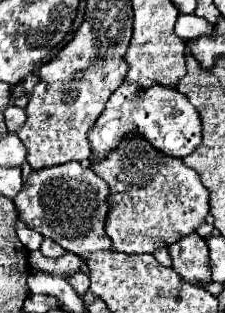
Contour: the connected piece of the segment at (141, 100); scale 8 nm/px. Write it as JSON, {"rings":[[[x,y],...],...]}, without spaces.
{"rings":[[[124,79],[122,85],[110,95],[106,109],[100,113],[94,127],[88,131],[88,141],[92,149],[92,155],[88,159],[90,165],[94,167],[96,163],[104,161],[108,153],[112,153],[126,137],[142,137],[160,153],[182,159],[194,153],[202,143],[200,113],[192,107],[188,97],[174,87],[154,83],[152,87],[144,89],[138,83]]]}

